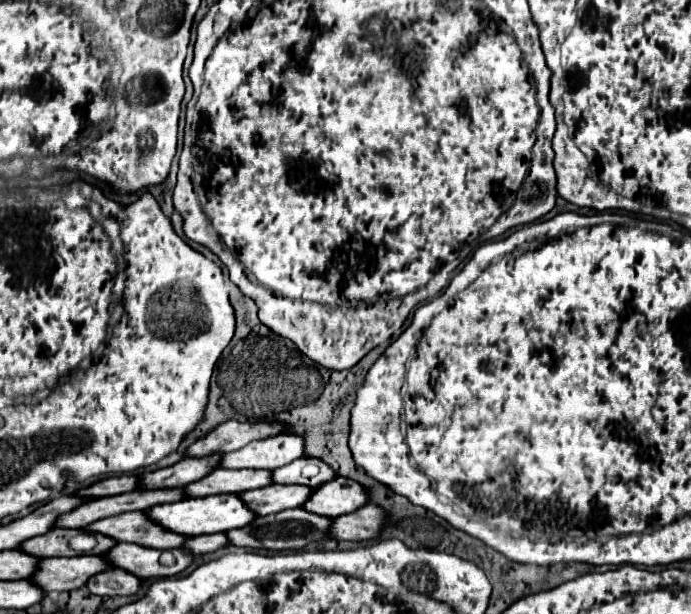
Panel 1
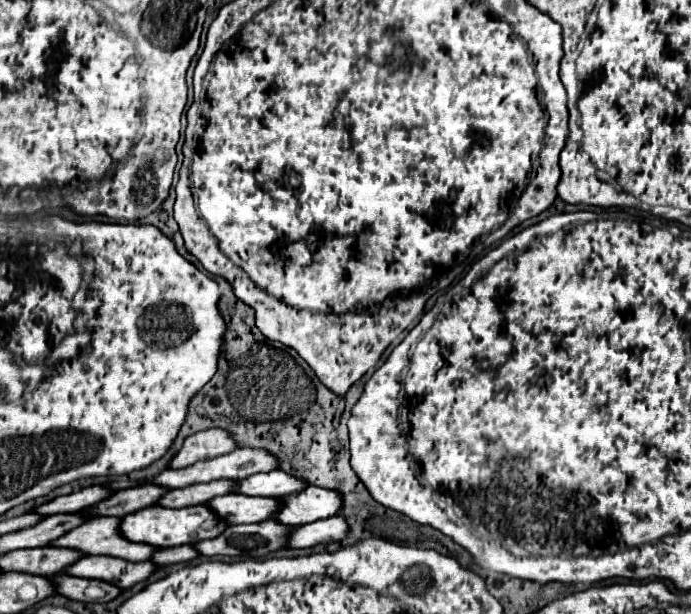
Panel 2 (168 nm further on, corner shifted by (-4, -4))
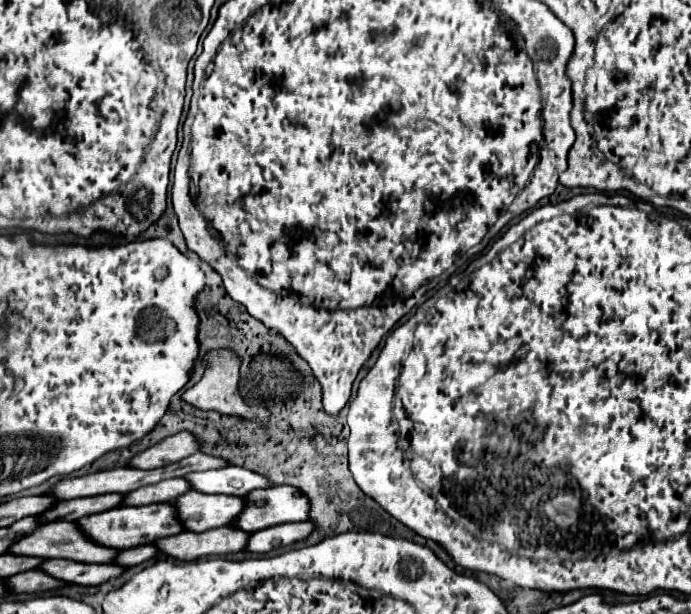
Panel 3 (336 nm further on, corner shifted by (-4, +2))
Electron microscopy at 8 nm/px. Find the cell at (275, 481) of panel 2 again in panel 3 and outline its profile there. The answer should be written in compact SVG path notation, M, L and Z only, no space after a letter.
M229 465L225 469L213 469L213 471L189 473L185 475L185 479L191 481L195 491L223 493L223 495L237 495L237 497L245 497L255 489L271 487L269 477L261 473L253 473L249 469L241 469L237 465Z

